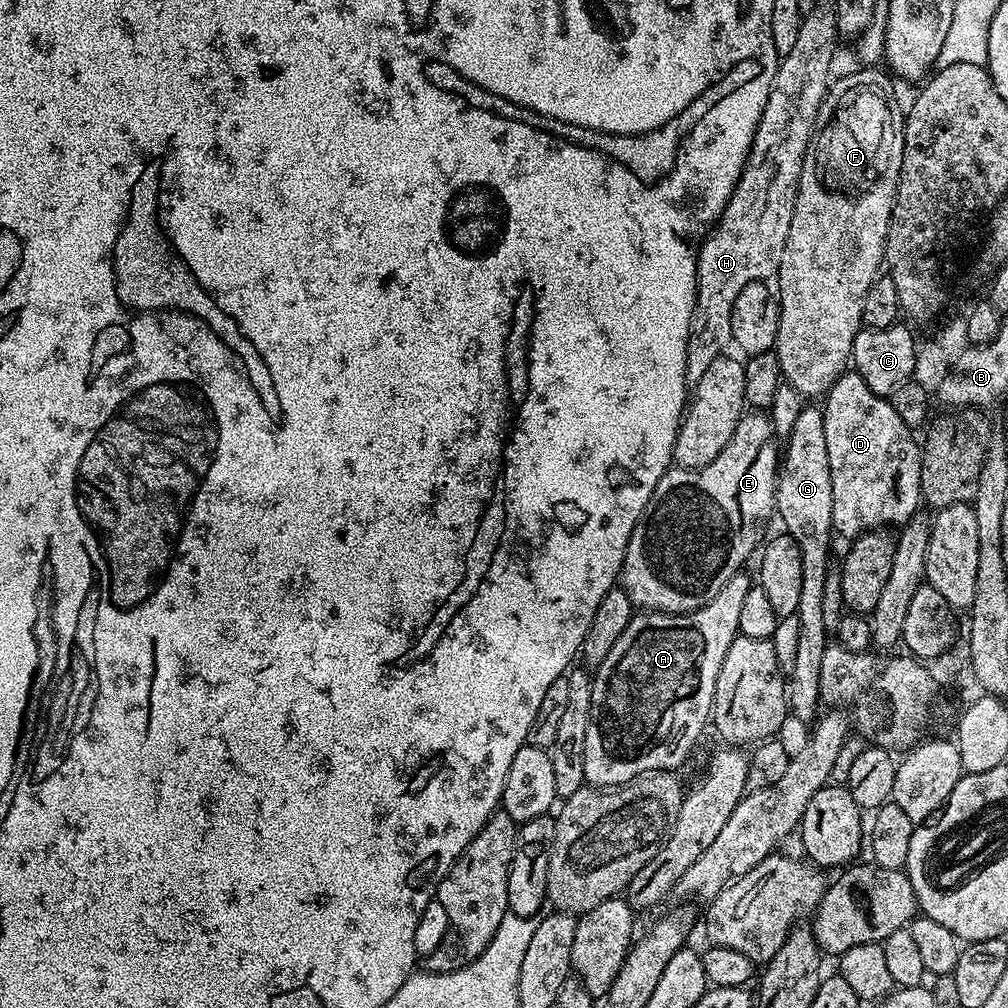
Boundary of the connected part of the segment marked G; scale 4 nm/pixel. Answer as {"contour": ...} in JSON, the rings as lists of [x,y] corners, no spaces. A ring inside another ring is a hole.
{"contour":[[[806,406],[802,414],[798,414],[798,422],[794,422],[794,430],[786,438],[782,448],[782,459],[778,464],[776,477],[776,507],[775,515],[780,516],[784,523],[783,531],[794,538],[798,550],[802,554],[802,594],[798,598],[798,610],[795,618],[799,622],[798,654],[794,658],[794,666],[786,680],[788,693],[788,711],[793,717],[812,722],[817,719],[822,708],[820,691],[818,690],[818,673],[822,671],[822,654],[830,640],[830,630],[826,622],[822,622],[822,590],[826,586],[826,574],[830,571],[828,550],[832,546],[832,483],[830,482],[830,454],[826,454],[826,434],[824,433],[824,414],[819,407]]]}

